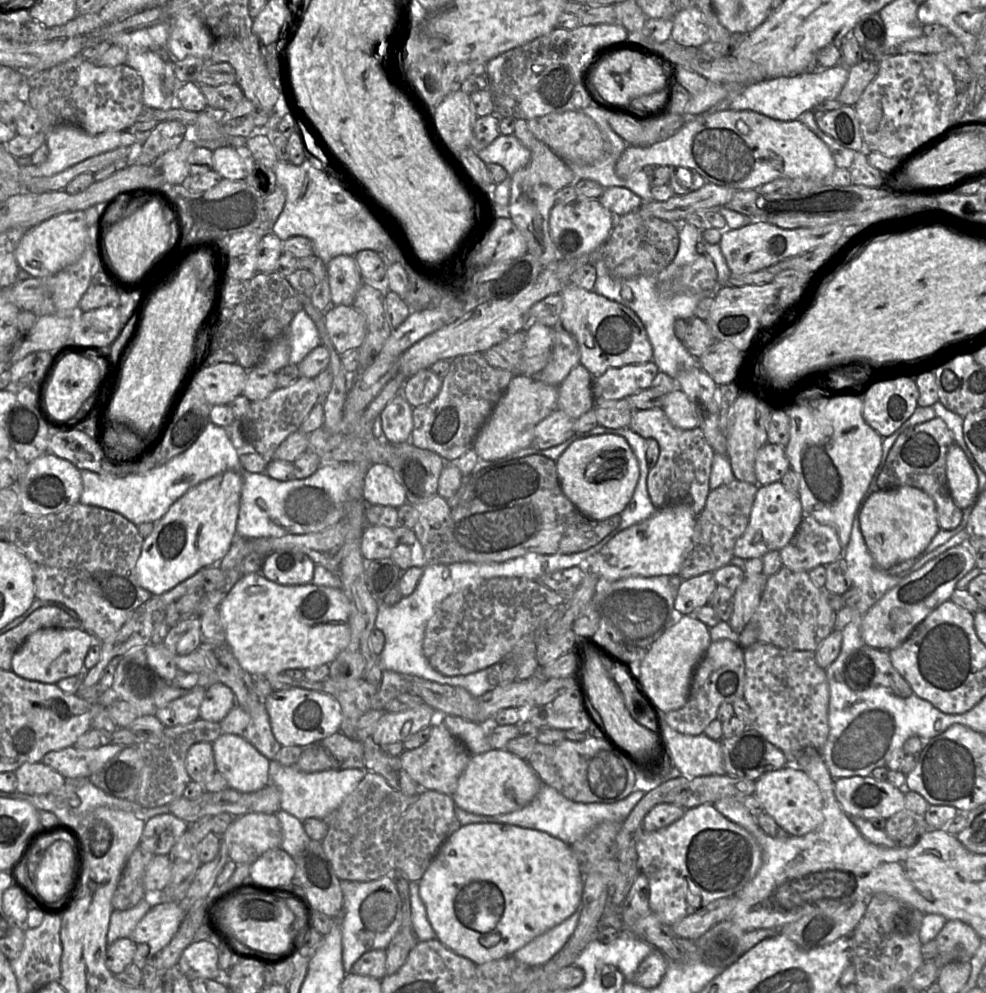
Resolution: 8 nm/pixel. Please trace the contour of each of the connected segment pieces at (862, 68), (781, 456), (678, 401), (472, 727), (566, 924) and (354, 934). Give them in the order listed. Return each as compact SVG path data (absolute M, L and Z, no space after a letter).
M879 59L863 60L849 68L849 76L838 100L843 105L854 106L866 87L876 78Z
M766 443L759 449L755 459L755 475L759 486L779 482L791 469L785 447Z
M678 387L665 397L663 410L677 428L691 430L699 427L699 421L688 396Z
M455 715L443 716L443 724L471 755L479 755L492 749L488 741L487 724L471 722Z
M577 910L562 923L518 949L513 956L530 966L547 963L567 943L576 929L579 916L580 912Z
M389 875L367 882L340 880L340 887L343 893L343 911L340 916L342 962L347 974L365 952L387 949L399 932L402 908L400 894Z

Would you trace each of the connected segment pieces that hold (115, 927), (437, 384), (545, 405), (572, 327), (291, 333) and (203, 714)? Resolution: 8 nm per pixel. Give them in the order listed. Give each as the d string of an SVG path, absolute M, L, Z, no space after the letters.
M146 892L144 898L133 908L114 910L110 917L107 932L108 944L120 938L129 938L136 925L153 905L152 894Z
M426 368L407 378L402 392L406 400L414 408L434 400L439 394L442 384L443 378L430 368Z
M516 373L474 440L472 449L478 457L495 461L530 447L537 424L557 409L558 390L558 386L549 385L537 377Z
M571 282L564 285L560 294L563 309L559 324L577 341L580 364L587 368L593 378L602 375L609 368L653 361L653 348L646 329L631 308Z
M303 309L296 313L285 335L290 345L290 363L297 365L322 344L316 323Z
M216 682L206 689L200 705L200 718L220 723L235 706L235 696L222 682Z

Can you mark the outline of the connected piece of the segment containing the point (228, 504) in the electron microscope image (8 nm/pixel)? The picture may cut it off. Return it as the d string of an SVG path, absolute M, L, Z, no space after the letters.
M233 471L222 472L188 490L154 523L153 531L144 538L140 556L136 563L136 575L139 585L152 595L163 594L197 571L221 562L229 551L237 533L237 519L243 479Z

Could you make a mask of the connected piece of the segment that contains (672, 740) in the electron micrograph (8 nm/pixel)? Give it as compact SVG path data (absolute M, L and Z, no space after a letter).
M659 709L658 711L660 716L661 746L669 755L670 763L672 763L676 774L687 778L725 775L720 741L711 740L704 734L698 736L681 734L668 726L662 717L664 713Z

